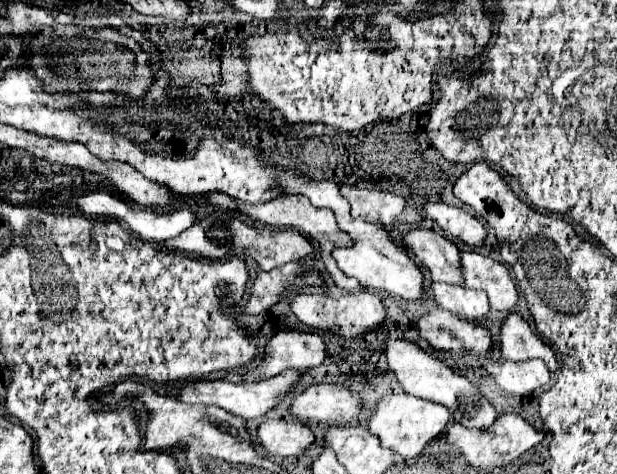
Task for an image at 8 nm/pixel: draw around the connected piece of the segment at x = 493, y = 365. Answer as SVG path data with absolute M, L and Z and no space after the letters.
M486 360L484 368L494 376L496 384L508 394L530 396L538 388L550 384L552 374L548 372L542 360L526 360L526 362L508 362L508 360Z

